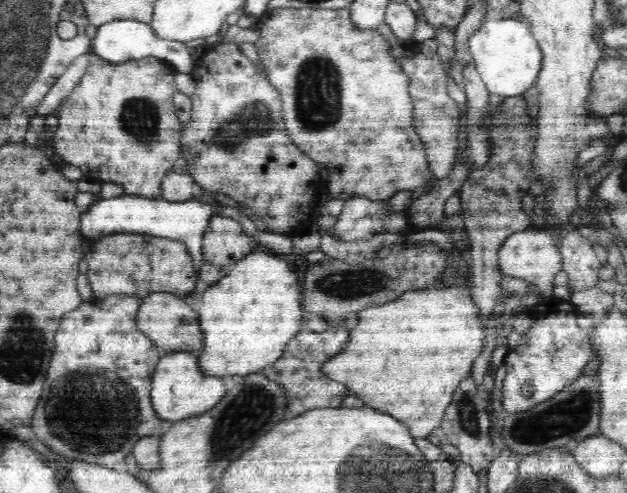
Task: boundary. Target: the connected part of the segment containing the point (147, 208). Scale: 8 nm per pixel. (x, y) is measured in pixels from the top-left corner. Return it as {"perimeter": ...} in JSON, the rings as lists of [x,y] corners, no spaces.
{"perimeter":[[[124,194],[119,197],[96,201],[88,211],[82,213],[79,233],[88,239],[100,239],[114,232],[146,233],[148,235],[173,239],[186,244],[186,250],[192,256],[192,267],[198,274],[199,267],[204,263],[202,242],[204,231],[208,229],[210,219],[216,216],[212,204],[192,198],[171,202],[164,198],[146,198]]]}

